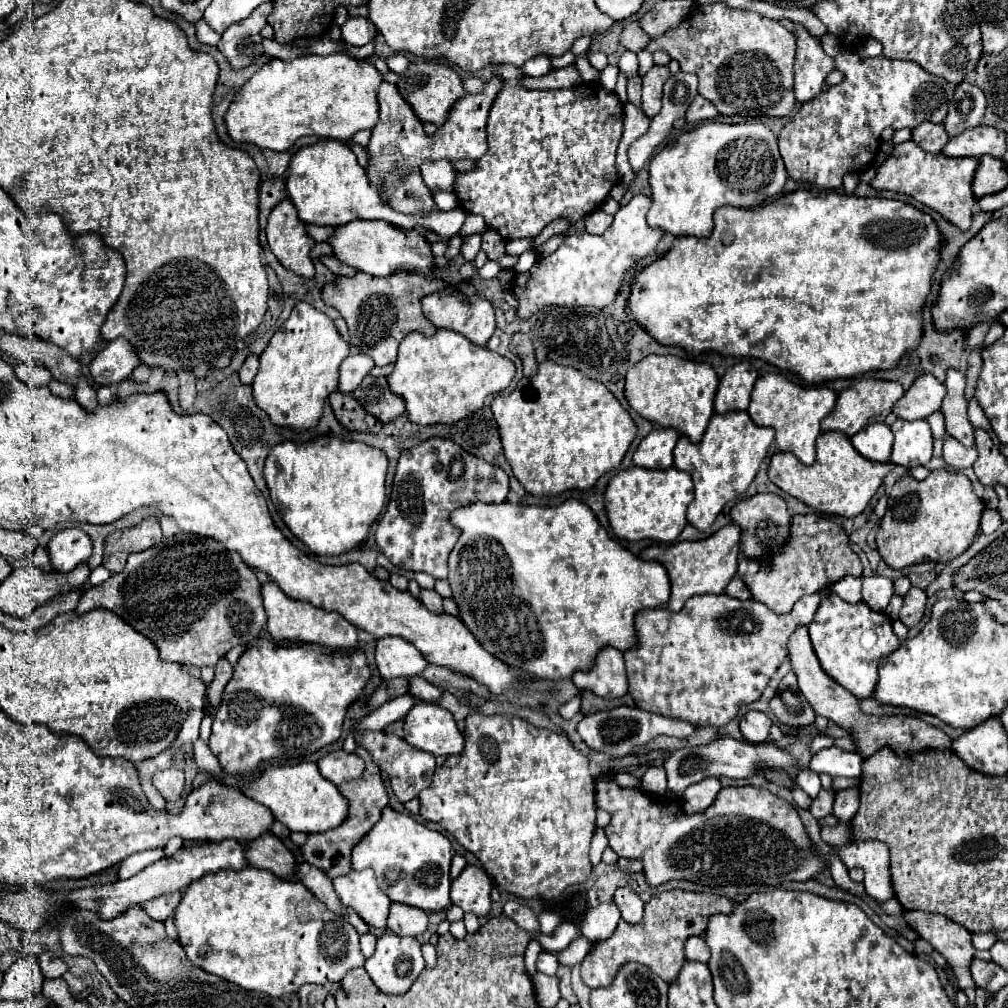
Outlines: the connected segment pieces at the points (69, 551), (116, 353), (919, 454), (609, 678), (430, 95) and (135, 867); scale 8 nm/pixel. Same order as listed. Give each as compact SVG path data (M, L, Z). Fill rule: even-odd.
M78 527L62 529L50 539L48 553L52 569L58 573L68 573L74 569L74 565L88 561L92 553L92 541Z
M124 337L108 341L98 355L94 357L90 371L96 385L116 385L122 379L130 377L132 371L140 365L138 353Z
M898 419L890 425L894 431L894 447L890 461L902 467L926 465L932 459L932 431L928 421Z
M610 645L602 647L596 653L594 665L588 671L576 671L572 675L572 681L578 689L592 691L594 695L604 699L626 695L628 679L626 679L622 653Z
M410 63L408 71L402 75L404 81L398 83L398 89L402 97L414 107L420 121L430 121L436 127L442 127L446 123L446 117L454 103L466 95L466 89L462 85L460 75L450 65L438 65L438 63Z
M150 849L150 851L136 853L136 855L128 857L128 859L124 859L124 861L120 863L120 873L118 873L120 879L128 879L128 877L136 875L140 869L144 869L146 865L162 859L162 853L164 853L164 849Z

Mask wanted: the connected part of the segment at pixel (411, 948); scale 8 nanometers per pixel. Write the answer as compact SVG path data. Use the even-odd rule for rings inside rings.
M384 933L378 943L376 943L376 951L370 959L366 959L364 969L368 971L368 975L372 977L372 981L384 991L384 993L392 993L392 995L400 995L404 991L408 991L408 987L412 985L412 981L424 971L424 959L420 953L420 943L414 937L398 937L394 933Z

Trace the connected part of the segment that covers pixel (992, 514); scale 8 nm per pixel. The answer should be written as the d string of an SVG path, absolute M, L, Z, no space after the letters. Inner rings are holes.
M992 509L992 511L984 511L982 515L982 533L988 535L988 533L994 533L998 527L1002 525L1002 517L1000 517L1000 511L998 509Z

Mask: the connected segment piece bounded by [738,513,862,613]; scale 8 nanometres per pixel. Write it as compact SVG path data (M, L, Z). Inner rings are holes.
M794 515L792 535L780 553L772 559L746 559L740 555L738 575L752 593L752 599L764 603L774 613L790 613L792 605L804 597L832 587L846 575L862 575L862 563L850 549L848 535L830 519L822 515Z

